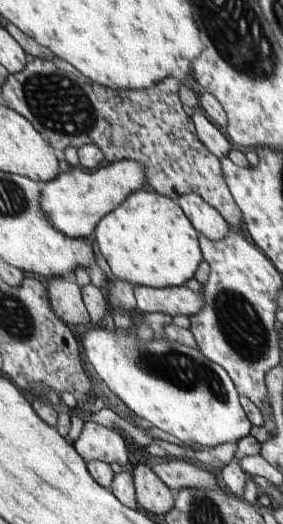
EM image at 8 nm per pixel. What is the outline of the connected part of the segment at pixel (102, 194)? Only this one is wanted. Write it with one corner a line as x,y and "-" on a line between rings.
132,160
110,162
92,173
84,173
79,168
70,169
50,180
43,187
41,207
47,212
48,219
69,238
92,238
99,221
114,211
134,192
148,188
145,167

